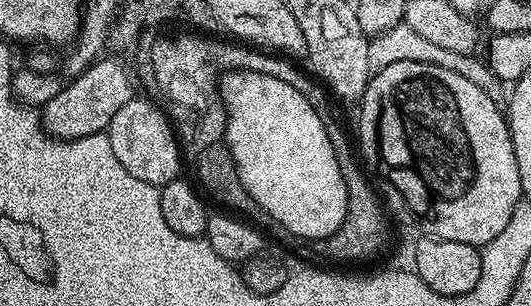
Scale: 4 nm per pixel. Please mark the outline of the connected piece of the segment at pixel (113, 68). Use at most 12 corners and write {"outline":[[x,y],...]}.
{"outline":[[101,58],[42,105],[54,140],[99,136],[134,99]]}

